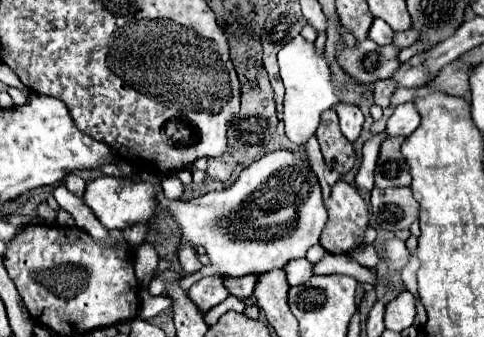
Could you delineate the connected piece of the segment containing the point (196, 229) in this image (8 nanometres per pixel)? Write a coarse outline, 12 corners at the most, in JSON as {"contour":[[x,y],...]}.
{"contour":[[277,150],[235,184],[159,208],[205,248],[192,275],[283,268],[319,242],[321,186]]}

